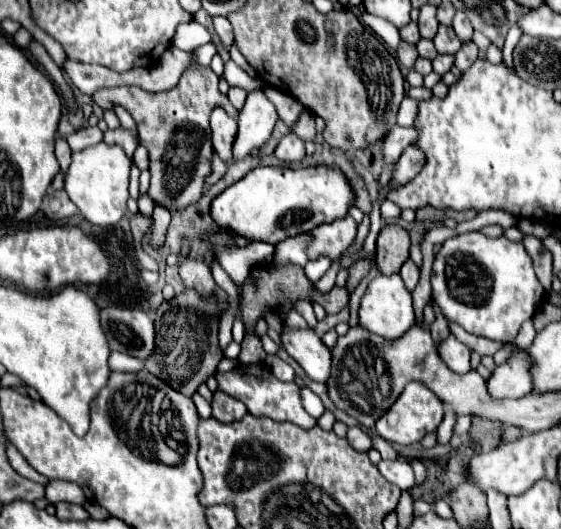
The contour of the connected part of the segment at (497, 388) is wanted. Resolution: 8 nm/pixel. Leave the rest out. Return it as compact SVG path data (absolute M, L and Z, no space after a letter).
M527 351L513 353L503 365L493 371L493 377L487 381L489 393L497 399L519 399L533 391L531 377L531 355Z

